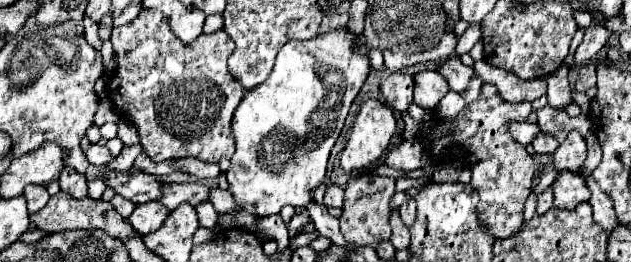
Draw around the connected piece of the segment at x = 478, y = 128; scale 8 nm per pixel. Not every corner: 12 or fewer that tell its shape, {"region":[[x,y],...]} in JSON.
{"region":[[494,85],[454,123],[422,137],[434,159],[460,145],[478,219],[496,239],[518,233],[534,163],[506,131],[530,103]]}

